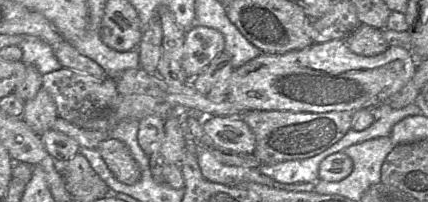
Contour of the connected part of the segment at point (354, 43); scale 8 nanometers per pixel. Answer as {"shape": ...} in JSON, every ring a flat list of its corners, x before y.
{"shape":[[360,24,344,41,351,52,366,57,379,55,389,47,381,29,366,24]]}

